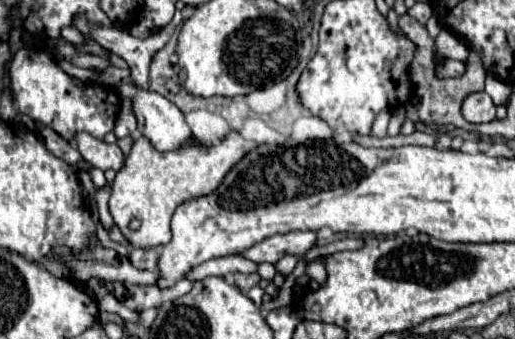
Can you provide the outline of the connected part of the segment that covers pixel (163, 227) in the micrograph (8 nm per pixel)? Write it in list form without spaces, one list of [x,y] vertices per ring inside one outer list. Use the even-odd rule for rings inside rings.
[[[235,130],[223,136],[219,144],[205,144],[191,138],[171,152],[155,150],[145,136],[137,138],[131,146],[131,154],[125,158],[123,168],[113,180],[109,210],[115,224],[135,248],[165,246],[171,240],[169,222],[177,204],[189,200],[191,196],[205,196],[207,192],[213,192],[221,184],[223,176],[233,168],[233,164],[239,162],[251,148],[255,148],[255,142],[245,140]],[[131,218],[141,220],[141,228],[135,232],[127,228]]]

